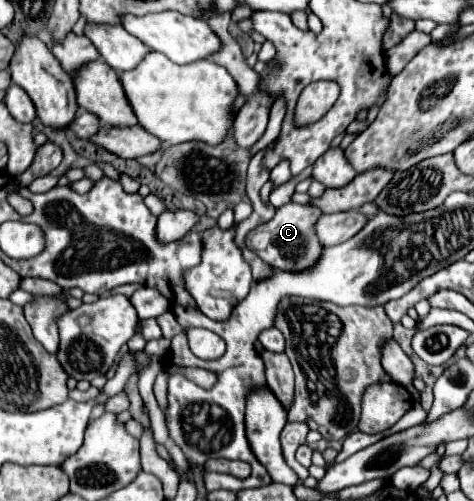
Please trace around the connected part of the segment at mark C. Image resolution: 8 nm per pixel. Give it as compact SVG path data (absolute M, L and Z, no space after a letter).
M286 203L276 211L276 215L270 221L258 225L246 235L246 247L250 247L264 263L272 265L274 269L282 269L282 271L306 269L316 263L322 251L322 245L318 243L312 229L320 215L322 213L318 213L318 209L314 209L312 205Z

